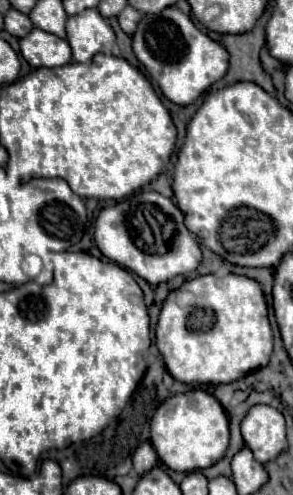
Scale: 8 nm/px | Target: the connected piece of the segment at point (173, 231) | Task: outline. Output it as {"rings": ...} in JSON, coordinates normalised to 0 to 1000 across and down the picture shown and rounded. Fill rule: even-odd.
{"rings":[[[526,384],[464,388],[389,416],[348,420],[328,440],[321,485],[369,525],[464,549],[519,578],[669,545],[689,525],[669,477],[635,461],[614,420]]]}

